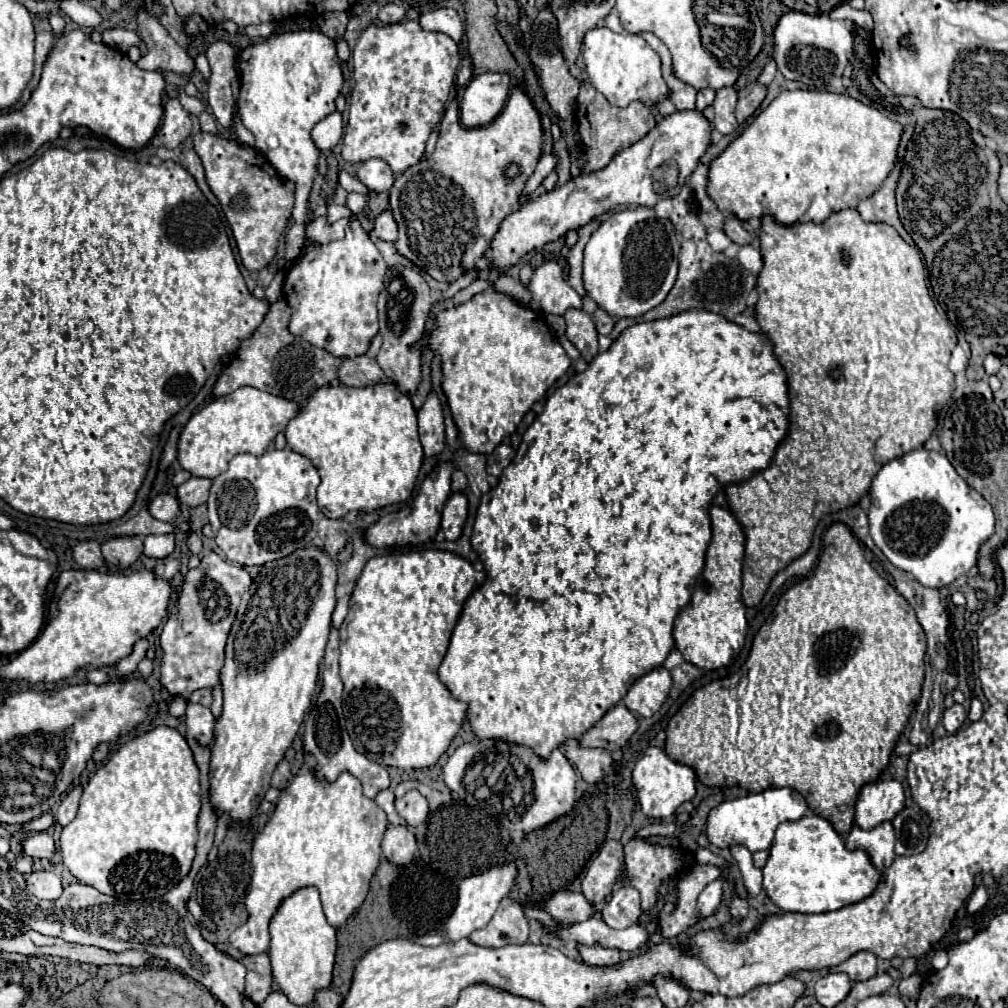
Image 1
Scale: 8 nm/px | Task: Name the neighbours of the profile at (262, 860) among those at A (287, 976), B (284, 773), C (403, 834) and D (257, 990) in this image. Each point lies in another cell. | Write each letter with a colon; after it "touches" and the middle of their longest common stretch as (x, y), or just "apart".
A: touches (292, 894)
B: touches (287, 784)
C: touches (381, 840)
D: touches (253, 954)

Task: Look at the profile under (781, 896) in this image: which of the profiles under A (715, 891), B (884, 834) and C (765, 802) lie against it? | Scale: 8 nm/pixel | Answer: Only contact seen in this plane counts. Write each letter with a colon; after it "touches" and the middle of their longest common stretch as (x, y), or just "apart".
A: apart
B: touches (864, 851)
C: touches (781, 823)

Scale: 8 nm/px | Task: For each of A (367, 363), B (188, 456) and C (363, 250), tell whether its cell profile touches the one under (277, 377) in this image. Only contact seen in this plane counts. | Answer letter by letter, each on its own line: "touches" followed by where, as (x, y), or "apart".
A: touches (337, 369)
B: touches (256, 389)
C: touches (300, 336)

